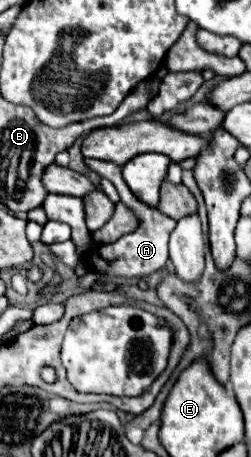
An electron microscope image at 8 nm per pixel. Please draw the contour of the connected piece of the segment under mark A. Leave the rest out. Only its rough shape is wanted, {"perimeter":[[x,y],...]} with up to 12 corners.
{"perimeter":[[84,159],[140,219],[134,233],[84,257],[104,277],[146,277],[168,261],[176,227],[138,201],[122,167]]}

